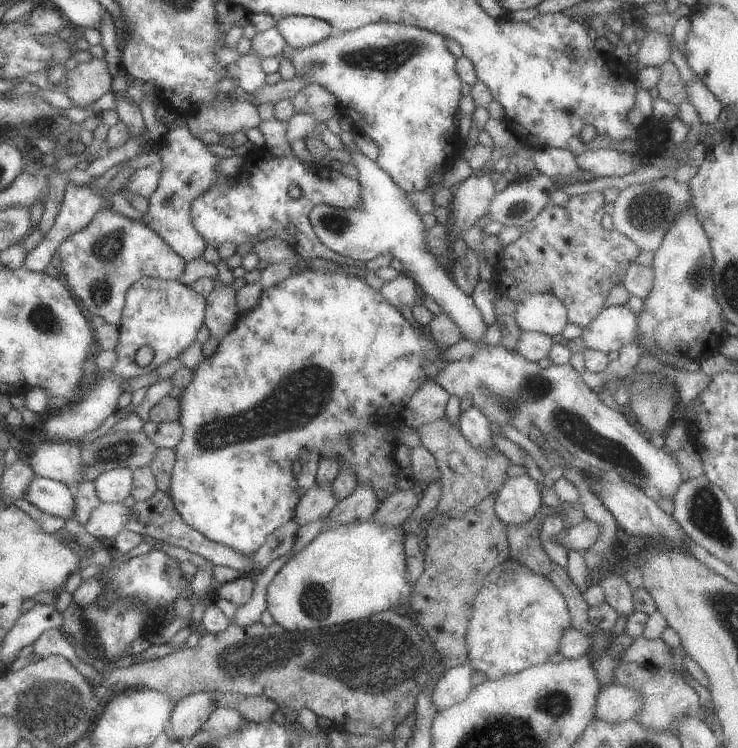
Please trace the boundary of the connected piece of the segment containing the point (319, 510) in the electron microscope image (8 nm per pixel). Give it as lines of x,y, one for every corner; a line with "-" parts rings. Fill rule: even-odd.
314,484
299,500
293,520
298,526
304,526
309,522
324,519
337,502
331,485

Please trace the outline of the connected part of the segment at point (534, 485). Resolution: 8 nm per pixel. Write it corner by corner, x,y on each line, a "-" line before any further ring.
527,472
506,479
495,492
496,516
508,527
528,522
542,506
540,486

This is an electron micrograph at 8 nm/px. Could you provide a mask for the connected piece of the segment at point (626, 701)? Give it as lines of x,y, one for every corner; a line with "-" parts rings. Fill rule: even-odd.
607,684
601,687
594,705
594,719
617,723
634,720
641,707
641,697
634,689

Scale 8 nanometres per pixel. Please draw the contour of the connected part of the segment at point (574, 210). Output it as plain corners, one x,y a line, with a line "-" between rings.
588,191
570,197
566,206
557,206
552,202
546,204
535,217
521,226
520,236
507,244
494,262
491,282
496,294
520,301
526,293
550,293
564,303
570,323
578,324
582,329
587,327
600,314
610,289
621,284
624,273
640,252
628,237
602,227
600,220
605,214
604,206
601,191

